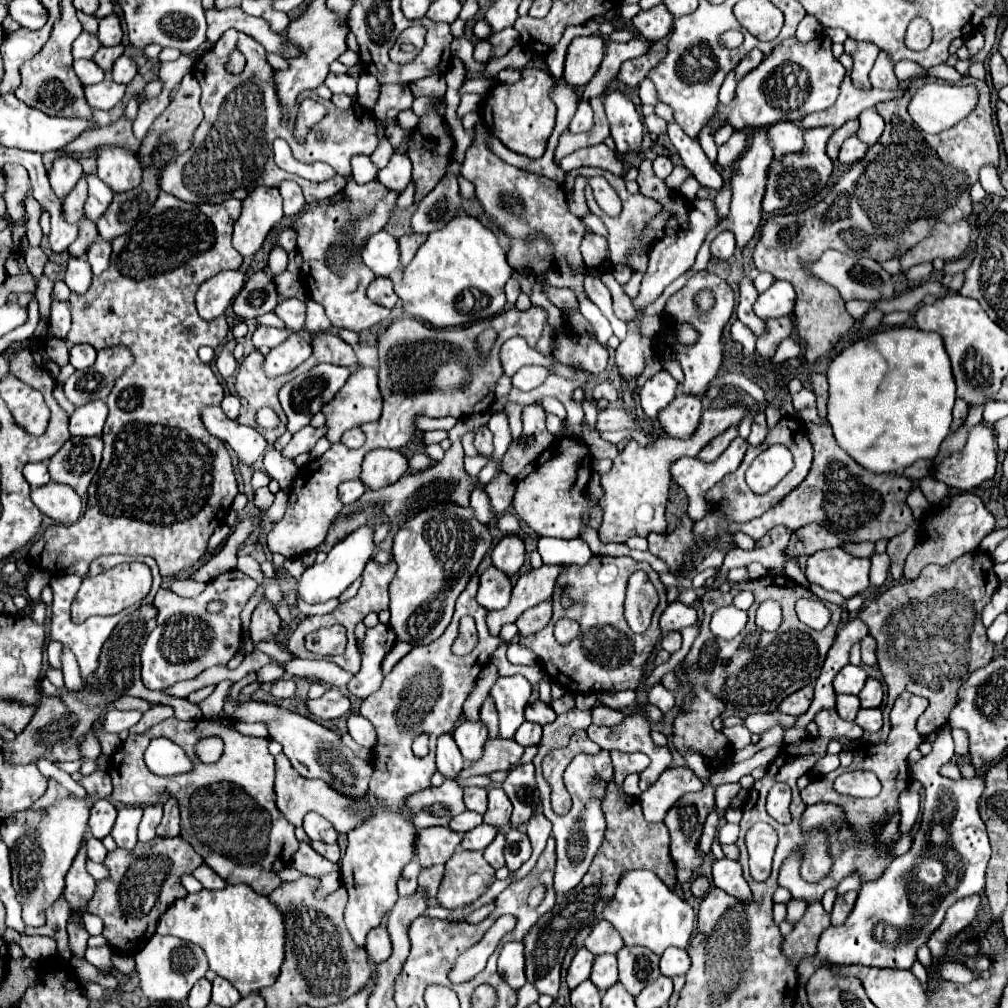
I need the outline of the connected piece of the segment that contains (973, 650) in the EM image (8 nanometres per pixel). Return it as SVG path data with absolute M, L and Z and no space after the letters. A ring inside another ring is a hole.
M976 550L948 566L924 566L916 580L898 582L856 614L856 618L866 622L868 634L876 640L878 668L888 686L884 726L880 732L868 736L868 743L886 741L890 730L890 708L904 690L916 692L930 702L916 723L922 736L928 736L946 724L946 718L954 708L958 686L962 686L972 670L986 666L994 656L994 644L986 638L986 628L982 624L982 610L998 586L1000 580L994 572L992 556ZM884 626L902 628L898 632L886 632Z

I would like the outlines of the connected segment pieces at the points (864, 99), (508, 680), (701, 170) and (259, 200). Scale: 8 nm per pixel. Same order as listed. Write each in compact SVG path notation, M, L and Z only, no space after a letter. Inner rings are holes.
M846 76L844 82L842 82L840 96L838 96L836 104L832 104L830 108L826 108L822 112L814 112L814 114L804 116L800 126L804 130L816 128L816 126L836 126L836 128L840 128L844 122L858 118L862 110L874 108L876 102L892 100L892 98L902 98L904 94L906 94L904 86L898 86L894 90L878 90L878 88L862 90L862 88L856 88L852 84L850 76Z
M516 674L498 678L490 692L494 694L500 716L500 736L512 738L518 726L524 722L524 708L528 704L532 686L522 674Z
M674 120L668 124L668 136L670 136L674 148L678 150L684 166L692 172L692 176L702 186L712 188L712 190L720 190L722 188L722 176L710 164L710 160L706 158L706 154L700 148L700 144L696 140L692 140L690 136L686 136Z
M254 188L242 202L242 214L234 222L234 248L244 258L252 258L282 216L282 196L278 188Z

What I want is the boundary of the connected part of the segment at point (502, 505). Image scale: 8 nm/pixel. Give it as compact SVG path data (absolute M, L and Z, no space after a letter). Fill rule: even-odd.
M498 472L494 476L494 480L486 486L486 492L490 496L492 508L498 516L504 514L506 508L510 508L512 504L512 496L514 496L514 478L510 478L504 472Z

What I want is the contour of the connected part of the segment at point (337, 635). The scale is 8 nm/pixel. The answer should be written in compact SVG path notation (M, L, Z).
M336 624L330 628L310 632L306 636L306 648L314 654L320 654L320 656L342 654L346 648L346 628Z

